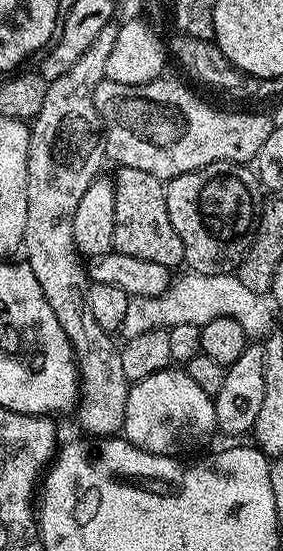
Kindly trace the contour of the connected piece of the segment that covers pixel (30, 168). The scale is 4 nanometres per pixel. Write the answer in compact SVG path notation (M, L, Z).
M110 23L99 31L95 41L63 71L55 80L48 82L43 95L43 107L39 107L36 117L32 118L29 130L29 158L27 159L27 227L23 242L24 260L35 271L35 279L39 279L39 287L43 287L43 295L47 303L51 303L51 311L55 311L55 319L63 331L67 331L67 339L73 344L73 355L77 359L77 371L81 375L83 392L75 406L77 421L81 424L81 433L91 437L112 437L120 434L125 427L127 411L127 395L130 382L123 375L123 359L118 342L113 342L110 330L99 327L95 323L95 315L91 315L91 306L87 304L87 291L91 284L86 266L79 256L73 242L75 227L75 210L79 208L79 199L87 192L87 187L102 172L101 161L106 160L103 148L103 130L101 116L95 107L95 87L106 80L107 55L111 55L111 47L115 47L118 26Z

